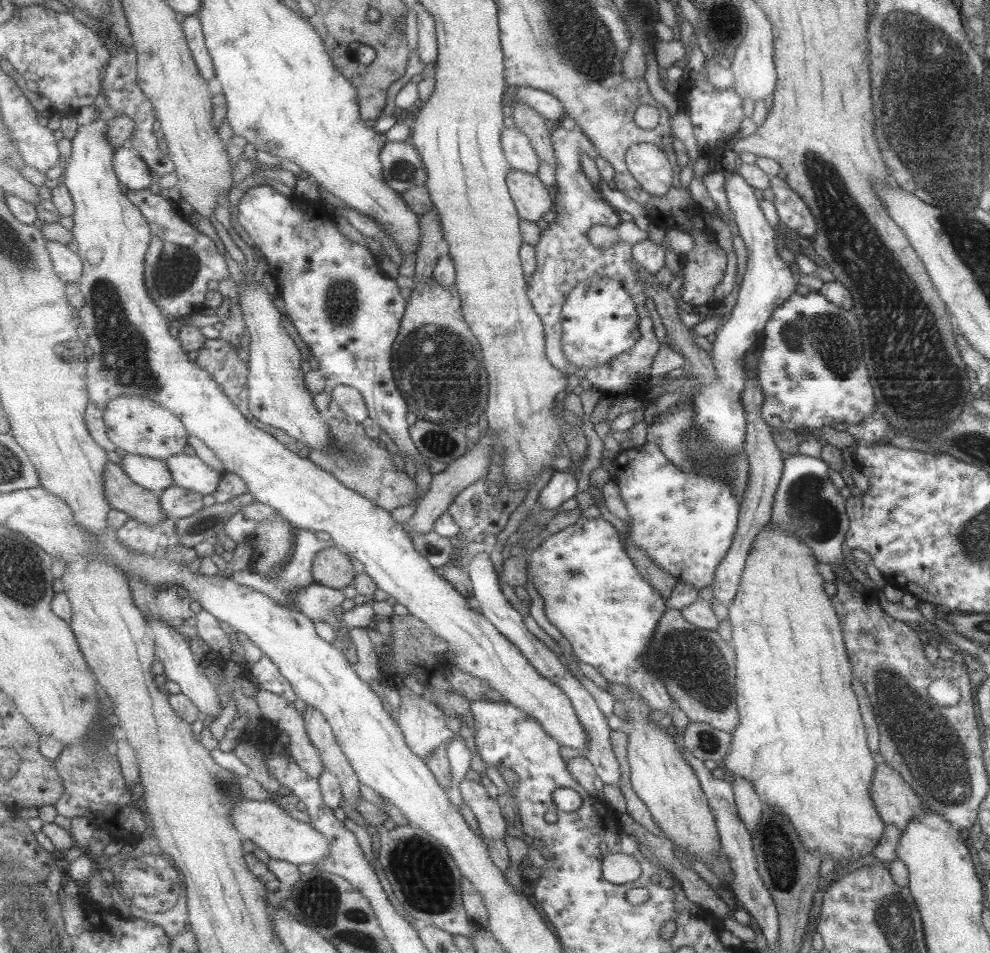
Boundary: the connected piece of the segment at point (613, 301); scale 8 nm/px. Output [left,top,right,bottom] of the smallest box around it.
[563,275,641,374]

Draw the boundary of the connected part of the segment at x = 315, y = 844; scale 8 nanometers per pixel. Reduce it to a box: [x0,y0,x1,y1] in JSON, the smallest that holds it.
[231,798,331,865]

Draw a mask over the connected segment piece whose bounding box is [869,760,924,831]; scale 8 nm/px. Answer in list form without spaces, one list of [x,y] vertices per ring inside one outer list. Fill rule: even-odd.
[[[882,760],[875,764],[869,792],[879,818],[885,825],[891,824],[901,831],[924,810],[913,789]]]

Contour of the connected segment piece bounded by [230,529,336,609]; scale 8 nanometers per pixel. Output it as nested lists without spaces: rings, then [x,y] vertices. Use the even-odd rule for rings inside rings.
[[[299,529],[291,560],[281,570],[271,577],[263,577],[257,572],[246,569],[233,573],[230,578],[237,580],[238,584],[246,585],[247,587],[252,587],[254,590],[265,593],[266,596],[269,596],[276,604],[282,605],[284,608],[296,609],[294,595],[299,591],[299,588],[306,588],[314,584],[314,561],[317,554],[321,553],[325,548],[333,547],[336,547],[336,543],[332,539],[328,541],[319,540],[319,538],[315,536],[314,531]]]

